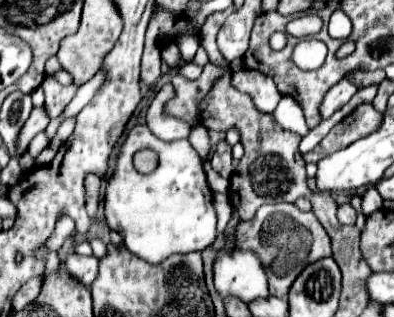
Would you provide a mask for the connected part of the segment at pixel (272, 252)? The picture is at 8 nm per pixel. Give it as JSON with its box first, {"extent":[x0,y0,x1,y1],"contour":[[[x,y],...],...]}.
{"extent":[234,203,330,297],"contour":[[[274,203],[262,205],[254,219],[240,221],[234,231],[234,247],[242,251],[254,251],[268,275],[270,295],[286,297],[294,279],[302,273],[302,269],[318,259],[330,257],[330,237],[326,229],[318,223],[314,213],[302,213],[292,203]]]}

